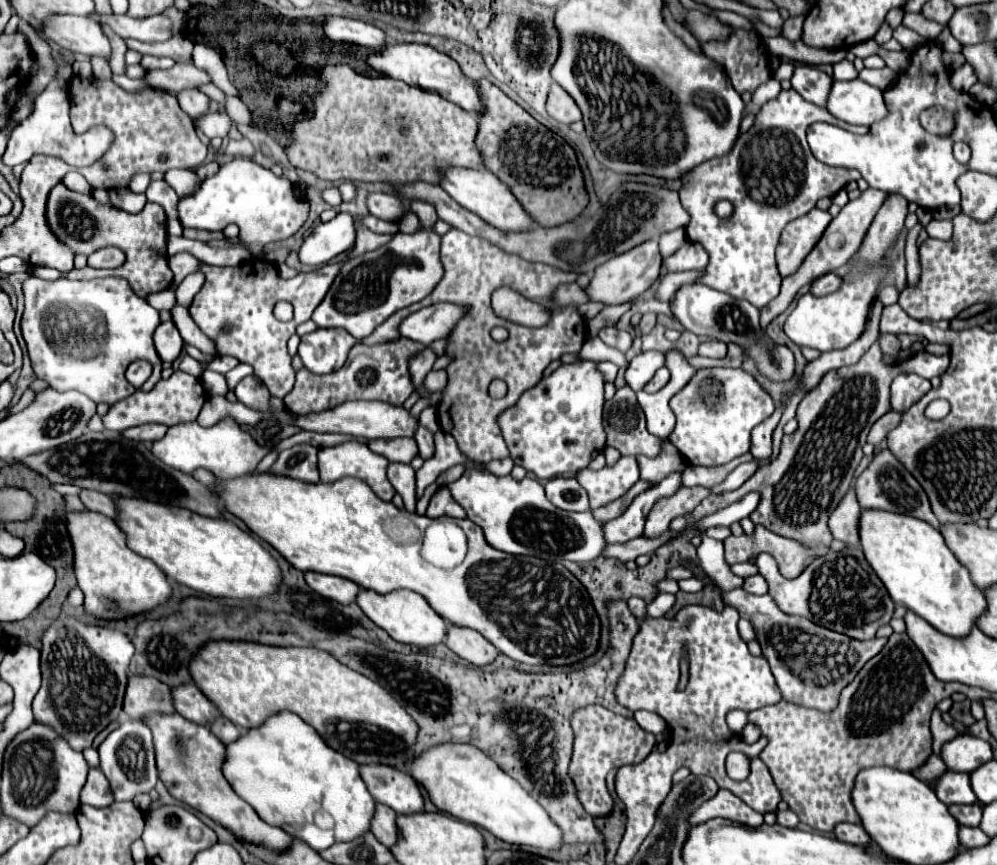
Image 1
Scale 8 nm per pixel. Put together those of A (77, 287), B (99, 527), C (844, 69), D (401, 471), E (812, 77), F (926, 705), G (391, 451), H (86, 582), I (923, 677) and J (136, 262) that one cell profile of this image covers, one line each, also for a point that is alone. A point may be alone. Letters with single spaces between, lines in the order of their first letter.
A
B H
C
D
E
F I
G
J

